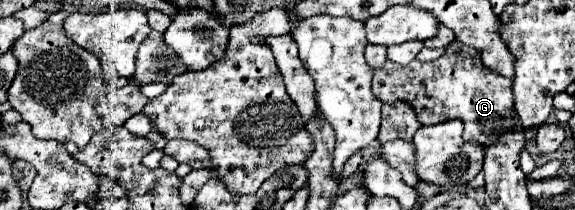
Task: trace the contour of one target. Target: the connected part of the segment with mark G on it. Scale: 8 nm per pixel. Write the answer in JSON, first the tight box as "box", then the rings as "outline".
{"box":[372,42,514,148],"outline":[[[452,42],[434,62],[412,60],[412,64],[398,66],[388,60],[382,68],[374,70],[372,92],[388,104],[396,100],[408,102],[416,110],[420,124],[440,124],[444,120],[460,118],[464,122],[466,142],[478,142],[484,148],[496,144],[496,140],[488,138],[500,138],[502,134],[512,132],[512,126],[506,128],[506,124],[512,124],[514,112],[512,80],[488,72],[480,54],[460,42]]]}

